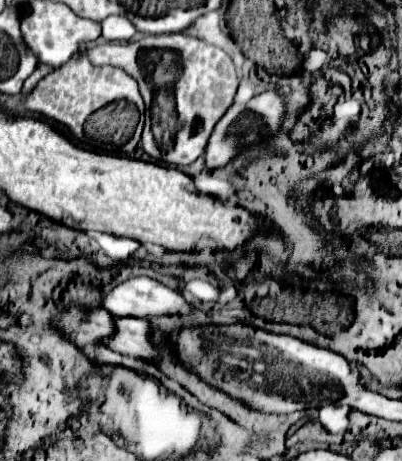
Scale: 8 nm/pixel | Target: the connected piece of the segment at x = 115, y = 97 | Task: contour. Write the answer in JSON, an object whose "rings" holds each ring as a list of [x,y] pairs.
{"rings":[[[73,56],[65,66],[57,68],[35,86],[31,96],[25,100],[25,108],[65,124],[85,148],[111,154],[121,150],[121,146],[125,146],[133,136],[145,106],[137,82],[133,82],[133,78],[129,78],[121,68],[93,66],[91,62],[85,62],[85,58]]]}

